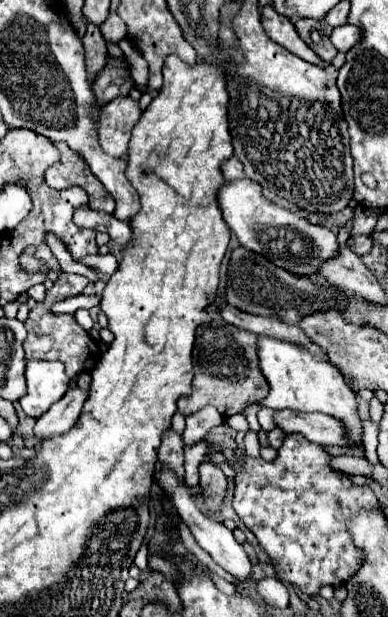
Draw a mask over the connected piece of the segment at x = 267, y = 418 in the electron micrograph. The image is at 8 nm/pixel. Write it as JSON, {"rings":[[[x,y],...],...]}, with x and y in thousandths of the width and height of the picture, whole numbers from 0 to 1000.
{"rings":[[[678,661],[668,669],[665,669],[665,682],[686,700],[698,699],[704,694],[709,694],[709,686],[704,684],[704,671],[709,665],[696,663],[696,661]]]}

